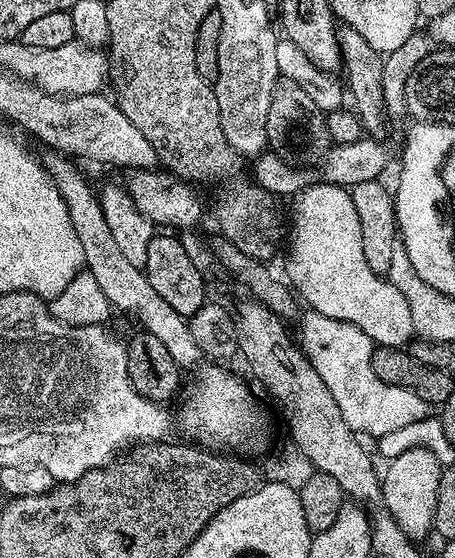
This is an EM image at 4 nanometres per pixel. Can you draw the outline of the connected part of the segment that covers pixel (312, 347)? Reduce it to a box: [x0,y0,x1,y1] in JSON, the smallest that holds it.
[298,309,430,437]

